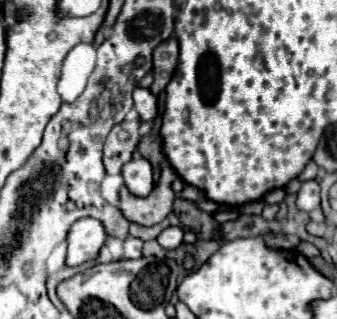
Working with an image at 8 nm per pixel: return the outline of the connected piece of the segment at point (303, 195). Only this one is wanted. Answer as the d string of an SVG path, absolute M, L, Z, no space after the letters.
M308 180L302 184L302 188L298 190L296 206L304 212L320 210L320 184L316 180Z

